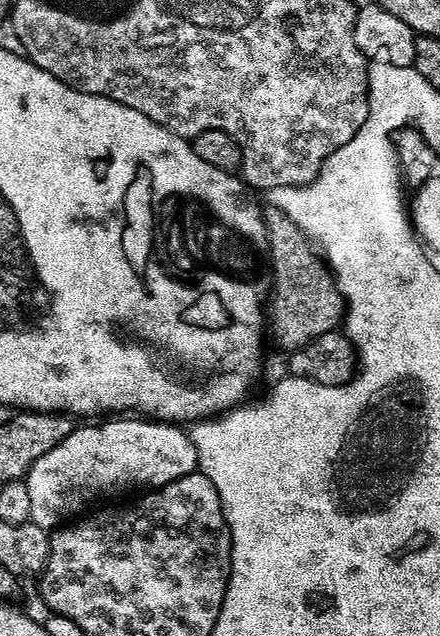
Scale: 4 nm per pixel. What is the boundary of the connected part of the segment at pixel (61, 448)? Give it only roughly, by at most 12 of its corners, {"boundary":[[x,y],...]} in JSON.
{"boundary":[[77,426],[38,457],[29,520],[59,528],[103,491],[197,470],[183,426]]}

